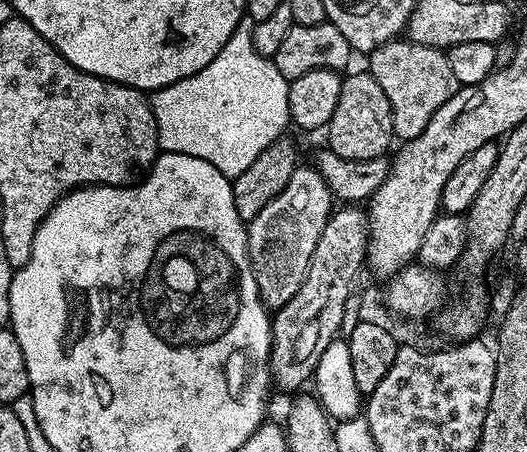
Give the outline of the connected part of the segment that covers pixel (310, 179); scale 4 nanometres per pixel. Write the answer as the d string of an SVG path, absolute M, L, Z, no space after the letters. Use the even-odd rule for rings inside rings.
M314 166L311 167L296 167L293 177L289 177L289 185L280 195L273 197L273 201L269 201L269 205L265 205L265 209L261 209L255 219L250 220L247 228L247 243L251 246L251 260L259 277L260 294L264 302L275 309L287 304L297 289L301 289L309 261L313 257L313 249L317 249L317 241L321 241L321 233L333 210L333 196L327 187L326 178Z

